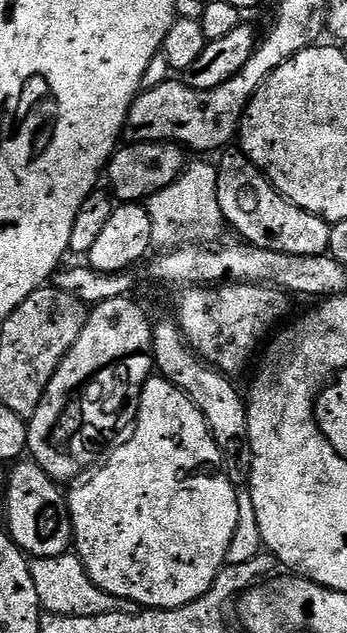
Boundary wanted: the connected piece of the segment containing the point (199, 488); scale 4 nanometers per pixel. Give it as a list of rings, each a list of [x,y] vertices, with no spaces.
[[[160,375],[150,376],[149,382],[141,392],[141,405],[137,409],[137,419],[132,426],[133,438],[125,441],[92,475],[86,476],[80,483],[68,490],[69,514],[73,520],[73,545],[75,553],[81,558],[87,575],[105,592],[113,596],[126,597],[141,605],[142,609],[178,609],[195,599],[199,599],[215,583],[219,571],[230,560],[229,548],[233,545],[233,536],[237,533],[237,524],[241,521],[241,505],[237,502],[238,486],[232,485],[221,467],[221,452],[207,427],[207,419],[195,407],[195,403],[175,383]]]

